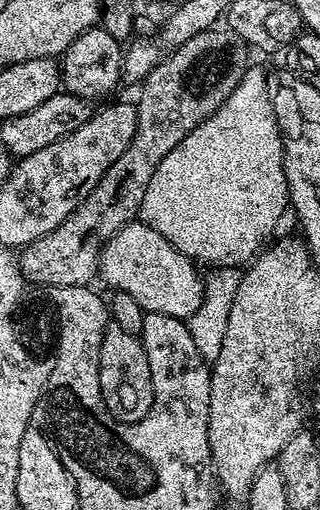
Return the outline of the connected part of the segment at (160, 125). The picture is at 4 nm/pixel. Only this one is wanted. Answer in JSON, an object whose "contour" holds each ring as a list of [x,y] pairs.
{"contour":[[[222,27],[208,28],[174,51],[171,57],[169,54],[159,61],[141,82],[142,94],[136,98],[138,133],[134,142],[112,167],[108,167],[88,199],[84,199],[60,227],[48,231],[48,235],[21,250],[20,272],[27,282],[50,285],[51,290],[73,285],[89,286],[90,280],[99,276],[98,258],[107,241],[141,214],[144,191],[156,167],[160,167],[160,159],[226,102],[248,68],[246,42]]]}

